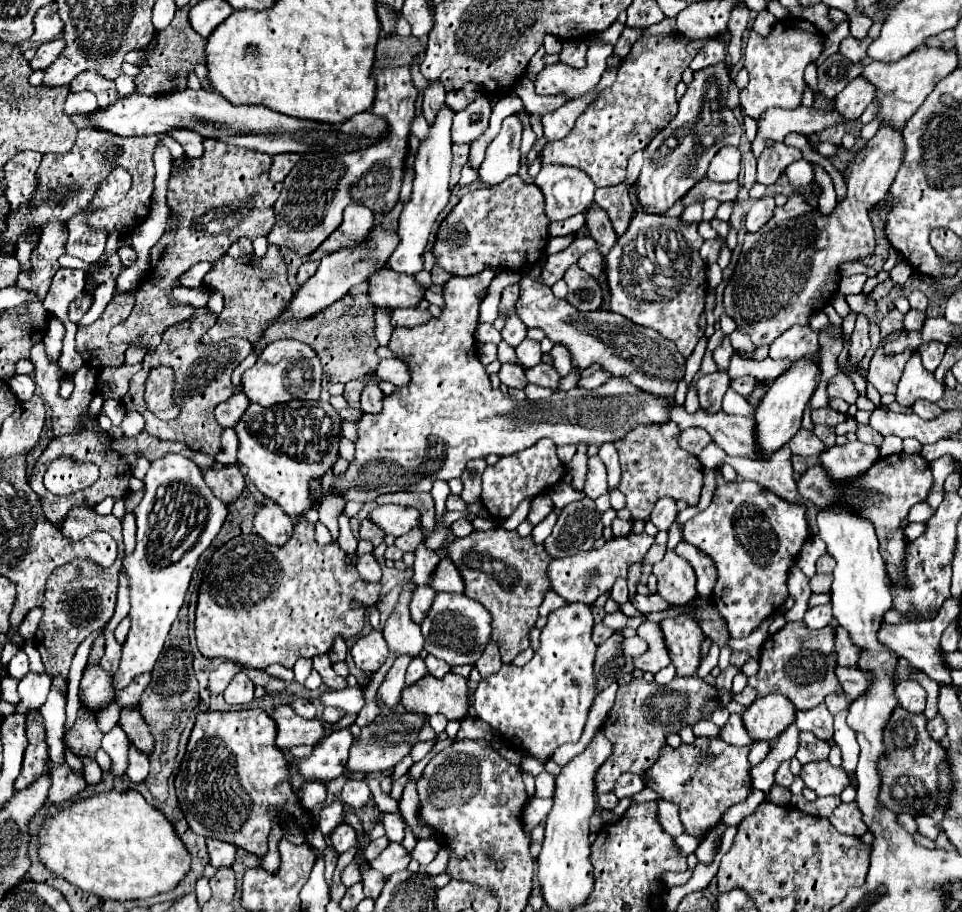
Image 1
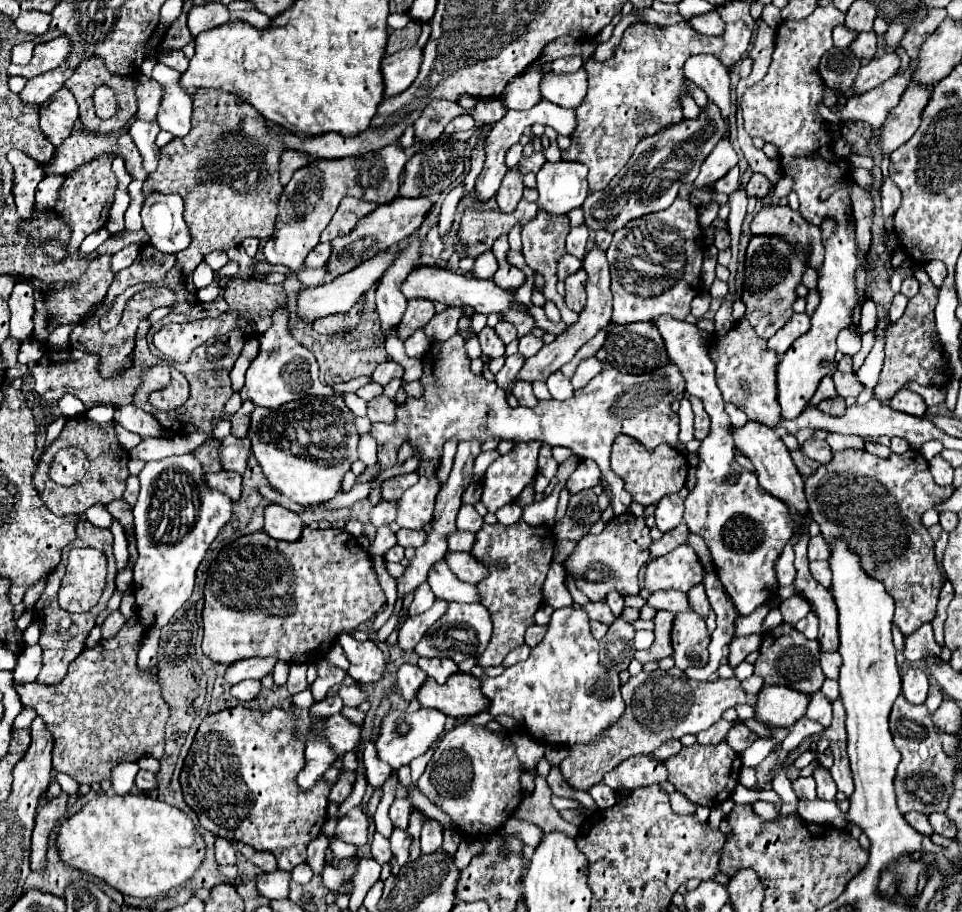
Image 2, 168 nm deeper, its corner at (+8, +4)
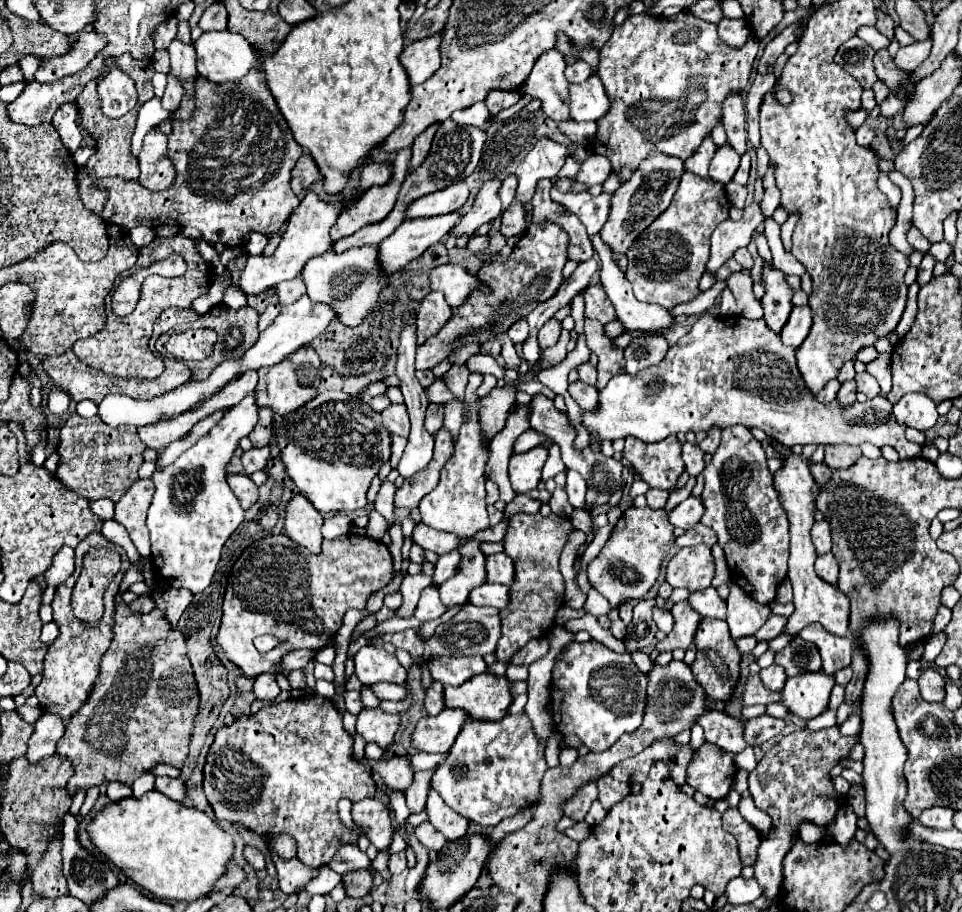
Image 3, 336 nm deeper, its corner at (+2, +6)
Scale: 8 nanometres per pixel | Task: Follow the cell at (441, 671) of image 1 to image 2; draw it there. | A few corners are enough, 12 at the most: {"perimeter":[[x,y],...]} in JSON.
{"perimeter":[[418,659],[418,667],[440,685],[460,671],[450,659]]}

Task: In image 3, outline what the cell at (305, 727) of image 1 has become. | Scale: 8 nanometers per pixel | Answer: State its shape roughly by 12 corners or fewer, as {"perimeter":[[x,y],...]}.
{"perimeter":[[378,707],[358,713],[356,733],[382,749],[392,743],[398,715]]}

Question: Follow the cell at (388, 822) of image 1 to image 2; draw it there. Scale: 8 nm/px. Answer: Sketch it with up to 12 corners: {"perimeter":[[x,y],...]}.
{"perimeter":[[396,799],[390,807],[394,827],[408,829],[412,803]]}

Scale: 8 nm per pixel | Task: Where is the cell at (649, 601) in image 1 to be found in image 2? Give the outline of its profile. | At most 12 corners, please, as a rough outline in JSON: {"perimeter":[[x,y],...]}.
{"perimeter":[[656,591],[648,605],[672,613],[692,611],[682,591]]}

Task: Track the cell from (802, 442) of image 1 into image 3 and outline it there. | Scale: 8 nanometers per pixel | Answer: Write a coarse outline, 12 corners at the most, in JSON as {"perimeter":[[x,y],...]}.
{"perimeter":[[840,445],[824,449],[830,469],[850,467],[860,457],[860,447]]}

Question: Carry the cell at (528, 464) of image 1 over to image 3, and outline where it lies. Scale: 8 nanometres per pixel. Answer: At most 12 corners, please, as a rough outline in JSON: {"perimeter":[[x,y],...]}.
{"perimeter":[[546,447],[510,457],[512,489],[536,489]]}

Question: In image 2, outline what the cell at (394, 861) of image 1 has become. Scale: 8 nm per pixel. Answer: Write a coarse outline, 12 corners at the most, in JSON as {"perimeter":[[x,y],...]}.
{"perimeter":[[402,829],[390,837],[398,865],[408,861],[412,837]]}

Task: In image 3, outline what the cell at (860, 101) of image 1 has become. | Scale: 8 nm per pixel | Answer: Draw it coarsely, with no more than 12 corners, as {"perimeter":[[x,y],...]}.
{"perimeter":[[930,39],[900,47],[894,63],[914,71],[930,53]]}

